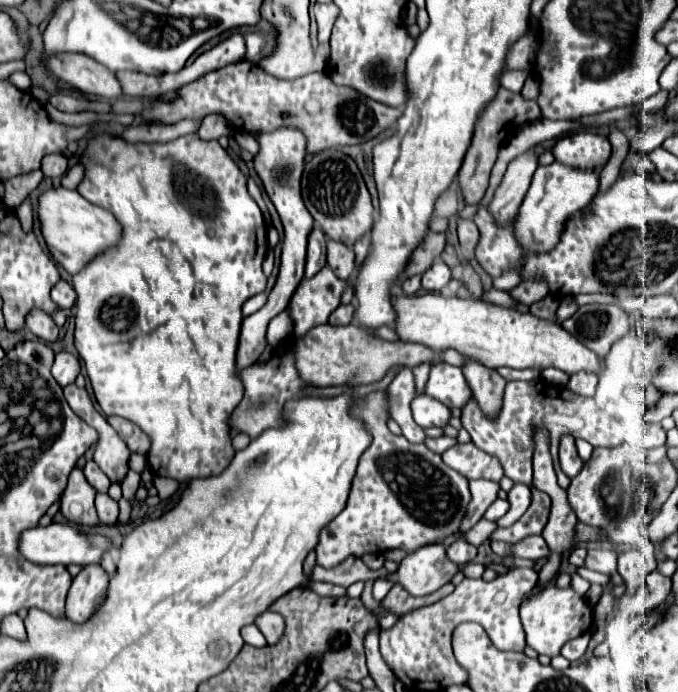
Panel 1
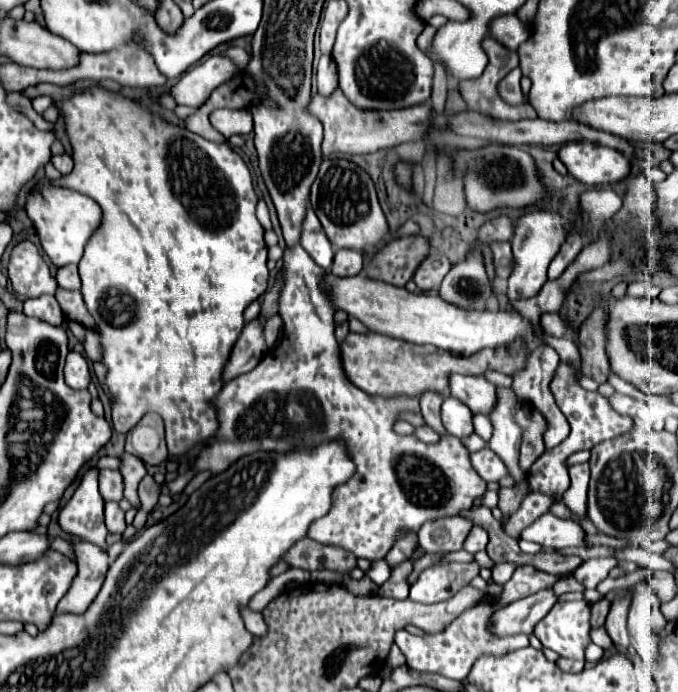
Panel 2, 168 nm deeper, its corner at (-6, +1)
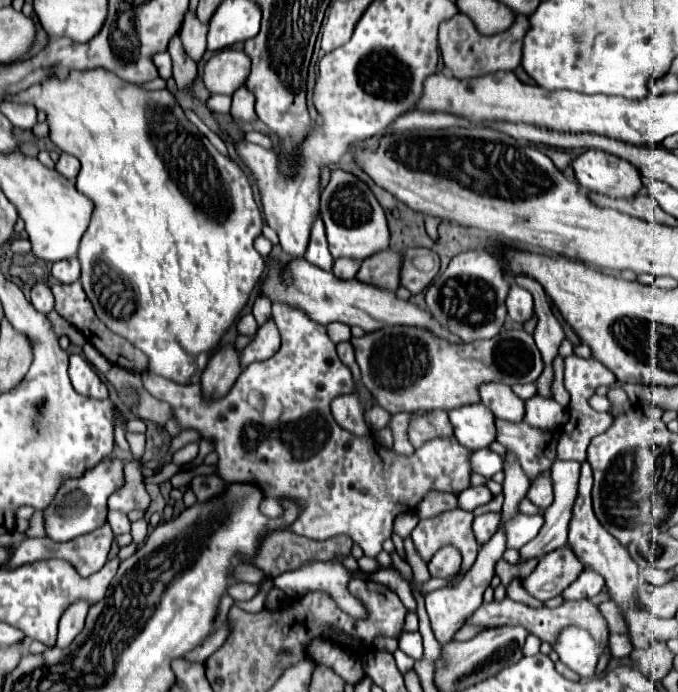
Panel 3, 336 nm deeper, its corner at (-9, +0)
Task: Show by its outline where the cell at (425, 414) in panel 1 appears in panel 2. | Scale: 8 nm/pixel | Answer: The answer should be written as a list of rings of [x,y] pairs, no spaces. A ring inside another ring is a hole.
[[[446,397],[442,403],[442,423],[448,433],[464,439],[474,433],[472,411],[468,405],[458,401],[456,397]]]

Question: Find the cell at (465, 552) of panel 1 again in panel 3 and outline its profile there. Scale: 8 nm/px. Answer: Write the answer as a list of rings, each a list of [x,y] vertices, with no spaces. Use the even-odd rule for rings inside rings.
[[[483,514],[473,520],[473,534],[479,544],[485,544],[499,526],[499,514]]]

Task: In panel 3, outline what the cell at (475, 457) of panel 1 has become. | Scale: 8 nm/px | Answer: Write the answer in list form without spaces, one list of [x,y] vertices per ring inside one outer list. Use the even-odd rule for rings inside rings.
[[[477,450],[475,454],[471,454],[471,464],[473,470],[477,474],[483,474],[485,478],[491,478],[495,472],[499,472],[503,468],[503,460],[499,454],[491,452],[491,450]]]

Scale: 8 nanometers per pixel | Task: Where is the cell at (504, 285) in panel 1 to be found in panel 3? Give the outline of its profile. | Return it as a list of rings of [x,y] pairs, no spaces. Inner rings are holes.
[[[511,284],[507,296],[507,310],[515,322],[525,322],[533,316],[533,296],[525,288]]]

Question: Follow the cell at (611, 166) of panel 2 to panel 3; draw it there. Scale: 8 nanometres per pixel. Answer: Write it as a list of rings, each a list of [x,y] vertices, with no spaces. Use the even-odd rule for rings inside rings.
[[[585,150],[573,160],[573,170],[581,188],[611,198],[631,198],[643,186],[633,164],[603,150]]]

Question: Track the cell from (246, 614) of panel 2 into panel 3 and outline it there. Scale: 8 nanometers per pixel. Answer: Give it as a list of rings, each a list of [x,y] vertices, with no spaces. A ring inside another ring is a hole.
[[[237,582],[233,584],[233,588],[229,588],[229,596],[237,602],[245,602],[245,600],[251,600],[259,590],[259,584],[247,584],[247,582]]]

